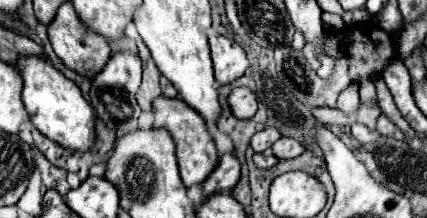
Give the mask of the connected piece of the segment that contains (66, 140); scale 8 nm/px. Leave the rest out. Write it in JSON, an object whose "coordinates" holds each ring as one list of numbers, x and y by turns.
{"coordinates":[[20,57,16,69,24,81,22,101,34,127,62,147,70,147,74,151,88,151,88,147,94,145,94,109,82,97,78,85,66,79,48,59]]}

